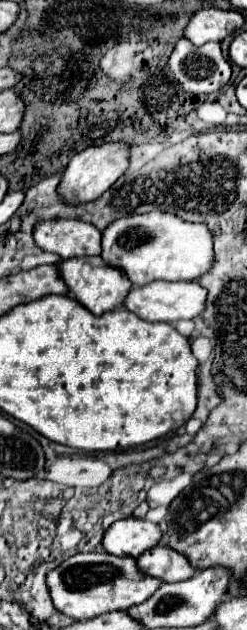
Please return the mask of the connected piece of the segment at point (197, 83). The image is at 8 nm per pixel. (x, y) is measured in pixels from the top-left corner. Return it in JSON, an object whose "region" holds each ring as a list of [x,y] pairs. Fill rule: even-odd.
{"region":[[[179,39],[167,65],[181,87],[193,95],[219,91],[231,79],[231,65],[217,41],[195,47],[187,39]]]}

